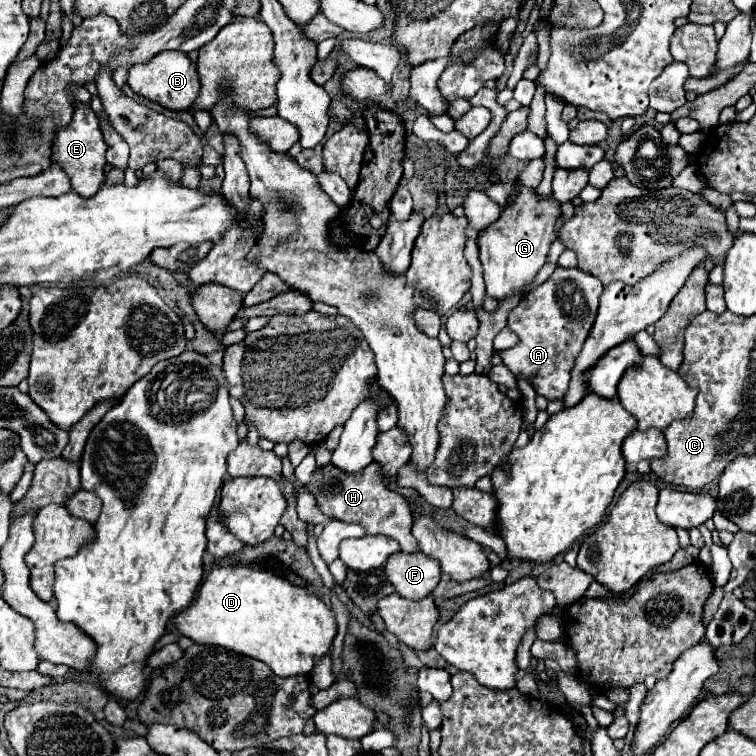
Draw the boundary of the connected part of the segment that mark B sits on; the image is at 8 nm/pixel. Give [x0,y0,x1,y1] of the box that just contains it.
[128,52,200,112]

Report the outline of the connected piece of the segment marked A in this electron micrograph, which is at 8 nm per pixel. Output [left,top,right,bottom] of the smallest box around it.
[500,268,602,400]

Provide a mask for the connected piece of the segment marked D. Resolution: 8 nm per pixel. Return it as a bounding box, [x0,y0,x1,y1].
[176,566,338,676]

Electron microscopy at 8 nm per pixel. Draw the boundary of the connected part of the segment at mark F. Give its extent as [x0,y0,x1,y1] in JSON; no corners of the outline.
[384,552,442,600]

